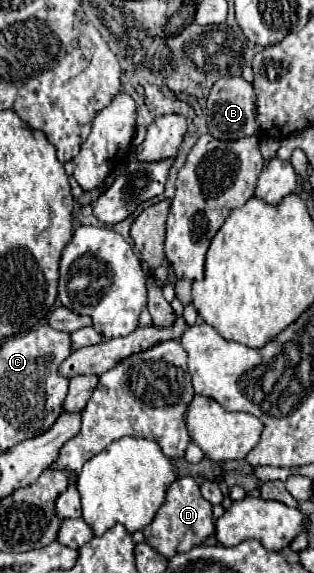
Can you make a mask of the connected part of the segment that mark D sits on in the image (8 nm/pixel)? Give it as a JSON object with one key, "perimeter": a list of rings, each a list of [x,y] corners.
{"perimeter":[[[180,477],[170,485],[164,505],[158,509],[154,521],[144,527],[146,543],[150,543],[164,557],[188,553],[188,549],[202,545],[212,533],[214,533],[212,505],[200,495],[200,487],[192,477]]]}

